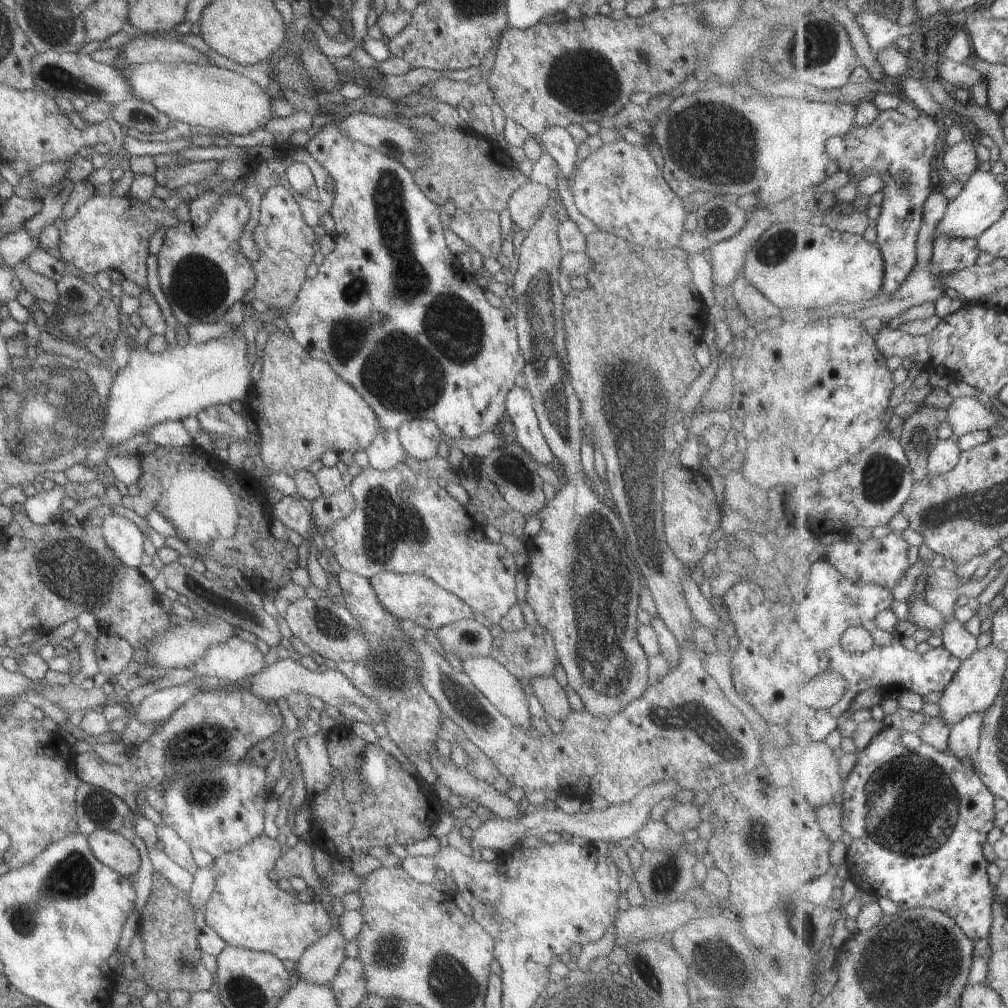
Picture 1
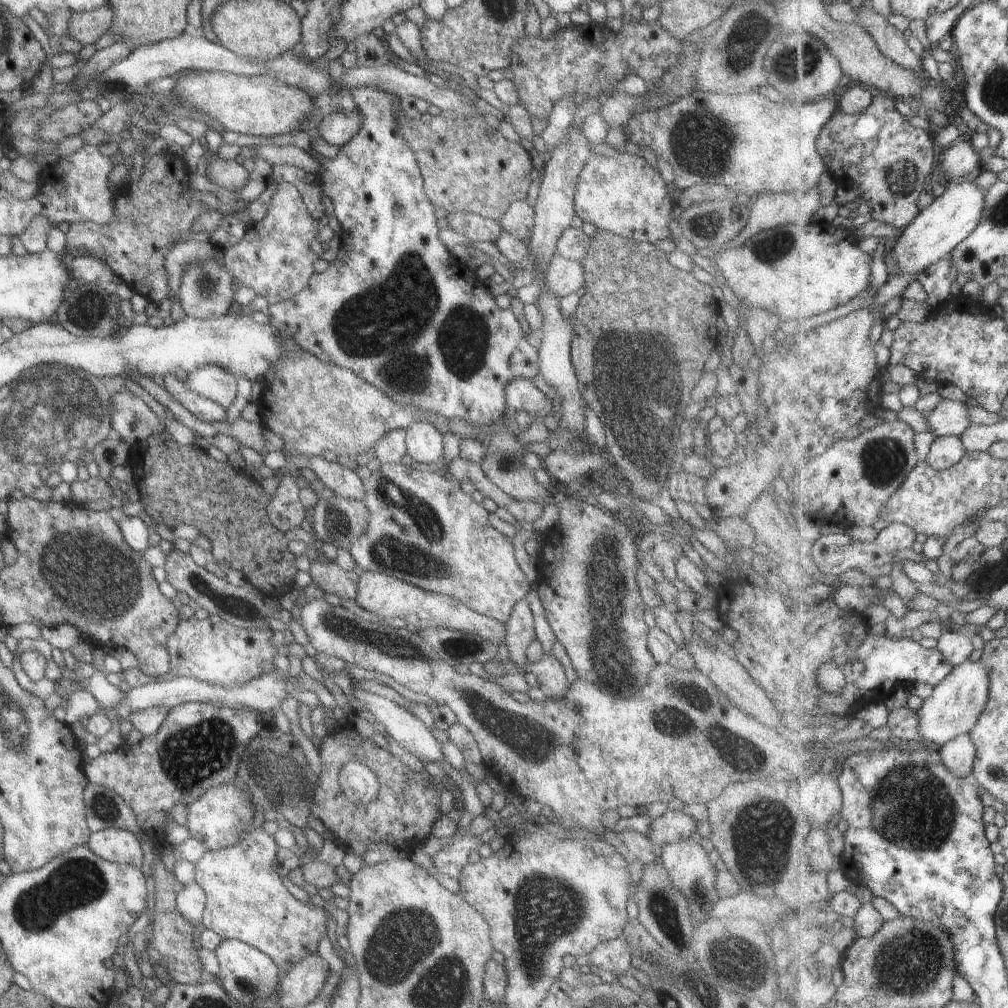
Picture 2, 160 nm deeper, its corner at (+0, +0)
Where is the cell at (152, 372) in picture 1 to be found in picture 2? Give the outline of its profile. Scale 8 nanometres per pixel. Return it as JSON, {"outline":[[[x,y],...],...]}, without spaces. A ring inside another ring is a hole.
{"outline":[[[204,364],[193,372],[182,375],[185,377],[182,385],[187,390],[216,402],[224,409],[233,402],[237,378],[229,371],[212,364]]]}

